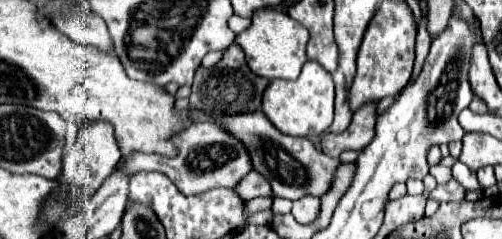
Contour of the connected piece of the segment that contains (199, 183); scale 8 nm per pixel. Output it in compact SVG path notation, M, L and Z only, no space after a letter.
M215 122L191 124L181 134L175 134L171 142L177 148L177 156L169 158L169 156L159 156L159 154L135 152L129 156L129 160L127 158L119 160L117 170L135 174L143 170L143 160L149 160L149 170L167 174L171 182L179 188L179 192L185 196L201 194L211 188L233 188L239 182L239 178L243 178L251 170L249 156L245 156L245 148L241 146L241 142L237 142L237 138L229 138L229 134L225 134L225 130L221 130L221 126L217 126Z

